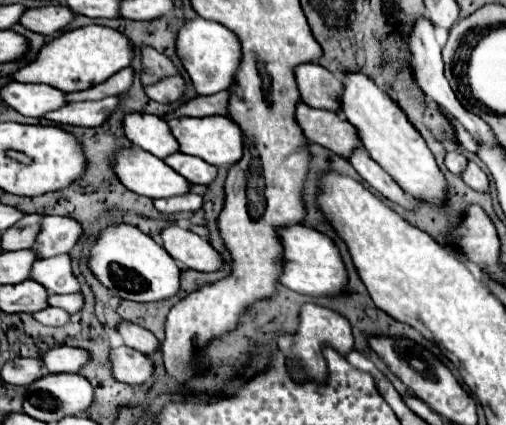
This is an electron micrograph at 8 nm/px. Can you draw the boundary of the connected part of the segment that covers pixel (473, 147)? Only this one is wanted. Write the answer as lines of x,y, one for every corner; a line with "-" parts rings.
447,114
451,120
453,120
453,124
455,124
455,130
457,130
457,138
459,138
459,144
467,150
467,152
477,152
477,144
475,144
475,140
465,132
465,128
451,116
451,114

